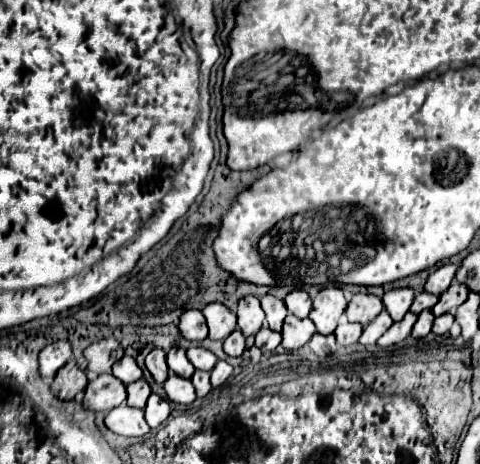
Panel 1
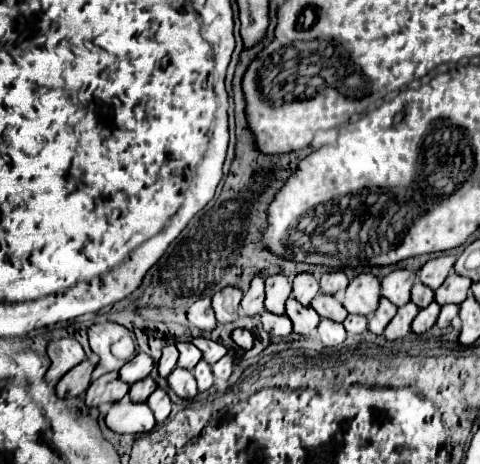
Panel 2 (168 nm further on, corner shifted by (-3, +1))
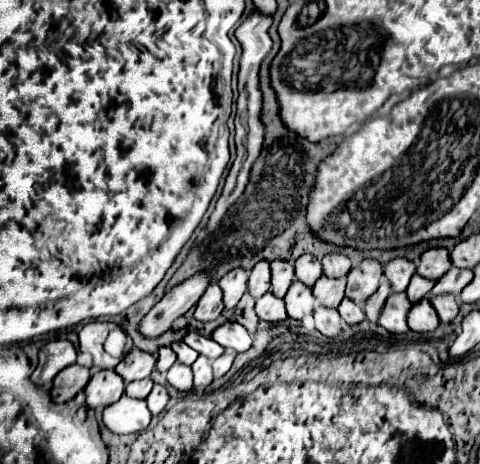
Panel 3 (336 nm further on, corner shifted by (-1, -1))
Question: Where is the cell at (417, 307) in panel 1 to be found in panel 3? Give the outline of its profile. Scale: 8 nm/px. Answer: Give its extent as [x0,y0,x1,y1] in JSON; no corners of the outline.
[406,274,436,304]

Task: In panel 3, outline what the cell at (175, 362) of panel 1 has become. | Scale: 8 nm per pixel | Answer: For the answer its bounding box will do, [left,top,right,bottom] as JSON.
[170,342,198,366]

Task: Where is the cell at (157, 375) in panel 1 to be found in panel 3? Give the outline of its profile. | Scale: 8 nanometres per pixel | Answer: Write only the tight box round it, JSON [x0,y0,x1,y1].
[156,346,176,374]

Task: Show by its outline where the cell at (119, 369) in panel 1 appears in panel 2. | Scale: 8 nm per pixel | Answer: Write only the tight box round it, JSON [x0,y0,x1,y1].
[120,352,154,384]

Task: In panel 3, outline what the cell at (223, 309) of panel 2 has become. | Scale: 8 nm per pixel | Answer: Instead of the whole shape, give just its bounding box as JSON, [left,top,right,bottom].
[218,268,248,310]

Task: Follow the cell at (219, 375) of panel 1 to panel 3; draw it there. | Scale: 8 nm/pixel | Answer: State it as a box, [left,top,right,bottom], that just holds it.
[212,350,236,378]

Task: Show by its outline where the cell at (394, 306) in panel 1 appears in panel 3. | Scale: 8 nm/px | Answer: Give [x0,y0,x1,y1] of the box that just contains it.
[384,256,416,292]

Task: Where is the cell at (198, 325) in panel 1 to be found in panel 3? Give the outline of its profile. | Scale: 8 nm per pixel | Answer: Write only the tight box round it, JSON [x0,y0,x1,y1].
[194,284,224,322]

